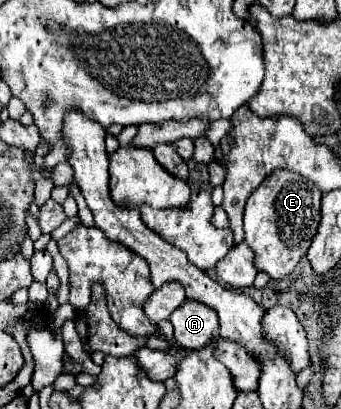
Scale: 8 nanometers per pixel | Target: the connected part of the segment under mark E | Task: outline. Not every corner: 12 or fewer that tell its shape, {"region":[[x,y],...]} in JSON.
{"region":[[274,170],[248,198],[254,266],[288,276],[318,228],[316,184]]}

